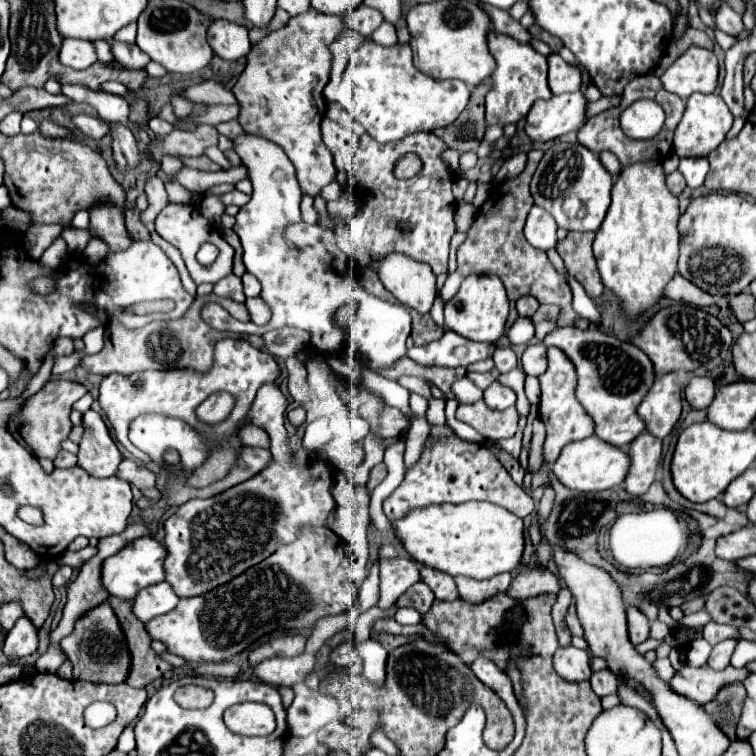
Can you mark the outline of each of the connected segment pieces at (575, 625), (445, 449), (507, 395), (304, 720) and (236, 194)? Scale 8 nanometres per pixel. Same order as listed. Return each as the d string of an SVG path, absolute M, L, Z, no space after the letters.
M571 605L569 611L567 611L567 627L569 627L569 631L571 631L573 635L583 637L583 629L581 629L581 625L579 625L579 619L577 619L577 613L575 613L575 605Z
M453 435L439 441L427 439L419 461L407 469L403 483L383 501L383 511L389 521L395 521L417 507L427 507L431 503L465 503L471 499L501 505L521 519L533 513L531 495L511 479L487 445L463 441Z
M499 381L491 383L485 391L483 391L483 401L487 403L489 409L497 409L497 411L503 411L507 407L513 407L515 401L517 401L517 395L511 387L505 387L501 385Z
M305 683L295 685L295 699L287 709L287 723L293 735L307 737L317 733L327 723L335 721L339 713L339 705L331 695L323 695L321 691L309 689Z
M231 191L231 193L225 193L225 195L221 195L221 199L223 199L223 203L225 205L237 205L237 207L243 207L247 201L249 201L249 195L245 195L245 193L241 193L241 191Z

